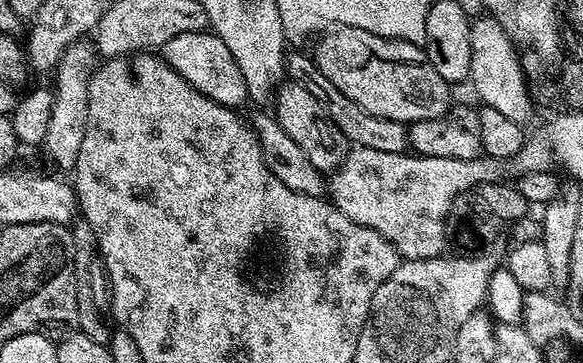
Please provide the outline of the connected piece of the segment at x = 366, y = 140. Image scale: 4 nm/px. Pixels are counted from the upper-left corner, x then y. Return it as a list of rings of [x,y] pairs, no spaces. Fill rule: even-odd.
[[[291,53],[286,59],[286,68],[293,81],[308,88],[308,92],[312,92],[312,96],[316,96],[316,100],[320,100],[320,104],[324,104],[324,108],[328,108],[328,116],[332,116],[332,120],[336,120],[336,128],[340,128],[340,132],[344,132],[351,147],[363,146],[364,148],[377,148],[379,152],[400,152],[401,154],[405,154],[411,149],[407,123],[388,120],[384,116],[372,116],[372,112],[364,112],[364,108],[360,108],[360,104],[356,104],[356,100],[348,100],[348,96],[344,96],[344,92],[340,88],[336,88],[336,84],[332,84],[332,80],[328,80],[328,76],[324,76],[324,72],[320,72],[320,68],[309,53]]]

